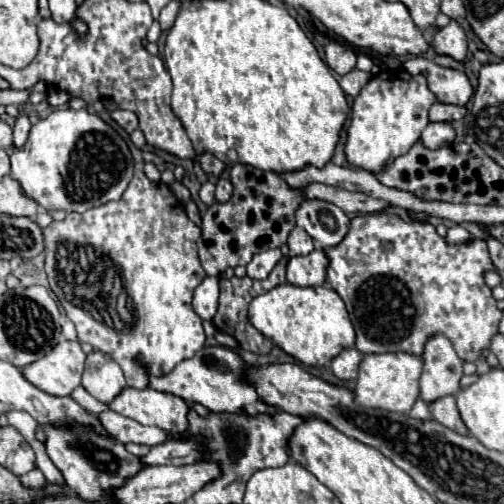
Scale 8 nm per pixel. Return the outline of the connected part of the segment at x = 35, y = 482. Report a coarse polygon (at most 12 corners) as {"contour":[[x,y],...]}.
{"contour":[[35,468],[21,478],[25,488],[47,486],[43,472]]}

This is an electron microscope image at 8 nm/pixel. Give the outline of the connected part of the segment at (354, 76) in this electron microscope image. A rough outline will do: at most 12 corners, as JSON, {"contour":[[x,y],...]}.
{"contour":[[351,70],[339,82],[347,96],[359,96],[371,74]]}

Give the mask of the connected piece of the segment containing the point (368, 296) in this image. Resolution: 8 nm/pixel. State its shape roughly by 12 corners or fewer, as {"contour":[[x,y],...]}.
{"contour":[[375,212],[323,250],[363,354],[441,332],[475,362],[501,310],[485,240]]}

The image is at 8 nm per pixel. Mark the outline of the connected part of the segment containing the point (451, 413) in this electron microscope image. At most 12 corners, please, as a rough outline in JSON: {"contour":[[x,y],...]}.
{"contour":[[453,396],[431,402],[433,418],[439,424],[467,434]]}

